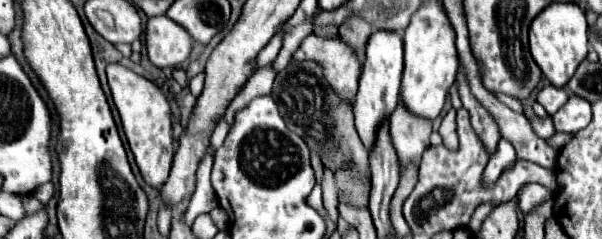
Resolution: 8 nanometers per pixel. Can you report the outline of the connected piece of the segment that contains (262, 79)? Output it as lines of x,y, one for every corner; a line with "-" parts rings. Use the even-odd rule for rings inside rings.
272,66
260,68
258,72
254,72
254,74
250,76
248,84
244,84
244,88
236,94
236,98
232,100
232,104
226,108
224,118
228,120
230,126
232,126
232,122
234,122
234,114
236,114
236,110
244,108
250,100
254,100
254,98
258,98
258,96
270,94
270,90
272,90
272,82
274,82
274,76
276,76
276,72
272,70

